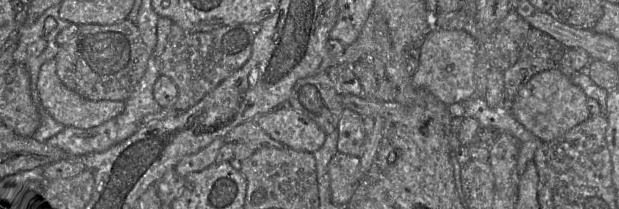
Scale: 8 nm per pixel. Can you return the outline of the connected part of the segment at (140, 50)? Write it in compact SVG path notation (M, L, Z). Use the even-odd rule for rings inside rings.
M125 19L111 25L79 25L76 36L60 46L55 59L61 81L82 97L93 101L126 101L145 74L152 56L137 24Z

